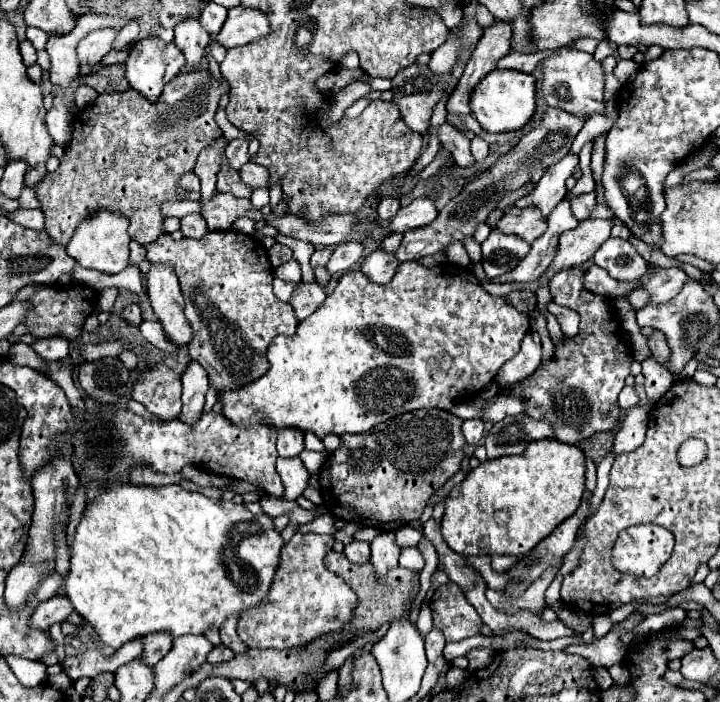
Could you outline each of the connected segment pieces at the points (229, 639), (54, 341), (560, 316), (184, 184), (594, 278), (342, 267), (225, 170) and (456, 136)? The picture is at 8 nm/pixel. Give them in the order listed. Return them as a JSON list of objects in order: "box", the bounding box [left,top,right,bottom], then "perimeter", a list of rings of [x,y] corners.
[{"box":[220,619,248,653],"perimeter":[[[230,619],[228,623],[224,623],[224,627],[220,627],[220,637],[222,637],[222,643],[226,647],[230,647],[234,653],[246,653],[248,647],[244,645],[244,641],[238,637],[237,633],[238,619]]]},{"box":[32,337,68,361],"perimeter":[[[52,337],[52,339],[40,339],[32,345],[32,349],[44,357],[46,361],[62,361],[68,357],[68,341],[62,337]]]},{"box":[546,301,578,337],"perimeter":[[[550,301],[550,303],[546,305],[546,309],[548,309],[548,313],[552,313],[552,315],[558,319],[558,323],[560,323],[560,327],[562,327],[562,333],[566,333],[568,337],[572,337],[572,335],[578,333],[578,315],[576,315],[576,311],[572,311],[572,309],[562,309],[562,307],[556,305],[554,301]]]},{"box":[178,171,200,191],"perimeter":[[[192,171],[190,173],[184,173],[178,179],[178,187],[182,187],[184,191],[200,191],[200,179]]]},{"box":[584,265,640,299],"perimeter":[[[592,265],[584,277],[584,285],[588,291],[608,297],[608,299],[616,299],[620,295],[630,293],[632,289],[638,287],[638,283],[640,281],[616,281],[608,275],[608,271],[604,271],[602,267],[596,267],[596,265]]]},{"box":[326,241,364,273],"perimeter":[[[356,241],[340,243],[334,249],[334,253],[332,253],[332,257],[330,257],[328,265],[326,265],[326,271],[328,273],[346,273],[354,263],[358,263],[358,259],[362,257],[362,249],[364,247],[360,243],[356,243]]]},{"box":[218,159,252,199],"perimeter":[[[222,159],[222,169],[218,173],[218,191],[232,193],[234,197],[244,197],[244,199],[250,199],[250,195],[252,195],[252,189],[242,183],[240,175],[236,171],[232,171],[232,167],[228,167],[226,159]]]},{"box":[438,123,476,167],"perimeter":[[[444,123],[440,129],[438,129],[438,135],[440,135],[440,143],[442,147],[454,155],[456,163],[460,167],[472,167],[476,161],[472,157],[472,151],[470,151],[470,139],[466,135],[462,135],[458,129],[454,129],[452,125]]]}]

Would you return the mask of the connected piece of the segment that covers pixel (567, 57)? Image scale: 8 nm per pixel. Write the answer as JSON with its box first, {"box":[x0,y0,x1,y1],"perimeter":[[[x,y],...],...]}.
{"box":[542,47,606,119],"perimeter":[[[562,47],[542,61],[542,71],[544,71],[544,83],[542,83],[544,97],[550,107],[564,109],[566,113],[572,113],[582,119],[588,119],[594,113],[600,113],[600,115],[606,113],[604,111],[606,109],[604,69],[602,69],[602,63],[598,63],[592,55]]]}

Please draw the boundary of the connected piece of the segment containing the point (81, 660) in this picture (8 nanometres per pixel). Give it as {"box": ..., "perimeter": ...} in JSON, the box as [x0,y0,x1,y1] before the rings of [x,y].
{"box":[62,649,118,681],"perimeter":[[[86,649],[74,657],[64,657],[62,667],[66,671],[66,675],[76,681],[80,677],[94,677],[100,671],[116,671],[118,669],[118,661],[116,661],[116,653],[112,657],[102,657],[102,653],[98,649]]]}

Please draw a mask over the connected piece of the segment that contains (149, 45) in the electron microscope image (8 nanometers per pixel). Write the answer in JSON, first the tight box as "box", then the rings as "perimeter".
{"box":[124,37,184,101],"perimeter":[[[146,37],[130,47],[124,67],[130,87],[156,101],[162,87],[182,71],[184,55],[180,55],[180,49],[174,43]]]}

